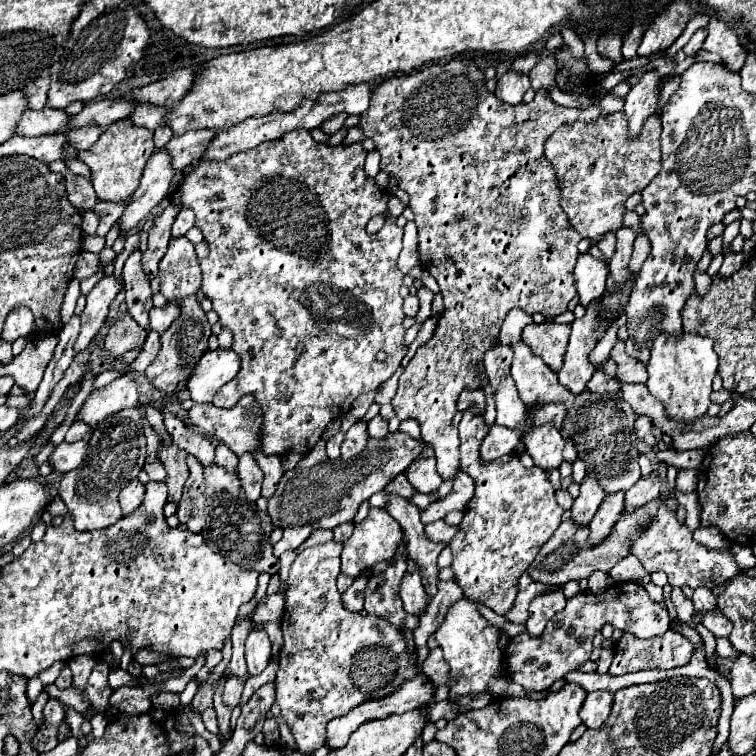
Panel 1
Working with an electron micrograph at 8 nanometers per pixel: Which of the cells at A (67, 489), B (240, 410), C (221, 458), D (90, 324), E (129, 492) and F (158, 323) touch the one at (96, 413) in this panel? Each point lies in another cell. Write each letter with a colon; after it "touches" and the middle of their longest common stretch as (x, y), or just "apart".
A: touches (114, 413)
B: apart
C: apart
D: apart
E: apart
F: apart

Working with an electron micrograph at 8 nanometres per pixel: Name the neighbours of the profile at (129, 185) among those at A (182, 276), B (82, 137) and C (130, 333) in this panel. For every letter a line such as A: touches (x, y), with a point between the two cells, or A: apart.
A: apart
B: touches (92, 144)
C: apart

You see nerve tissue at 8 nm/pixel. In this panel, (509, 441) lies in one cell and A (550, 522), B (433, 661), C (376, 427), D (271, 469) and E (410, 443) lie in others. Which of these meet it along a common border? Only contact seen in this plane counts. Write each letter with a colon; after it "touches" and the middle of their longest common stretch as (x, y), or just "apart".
A: touches (493, 459)
B: apart
C: apart
D: apart
E: apart

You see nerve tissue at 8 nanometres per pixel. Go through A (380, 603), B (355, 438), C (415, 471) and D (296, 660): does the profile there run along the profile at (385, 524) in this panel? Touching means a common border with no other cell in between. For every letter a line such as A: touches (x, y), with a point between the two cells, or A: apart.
A: touches (396, 548)
B: apart
C: apart
D: touches (340, 556)

